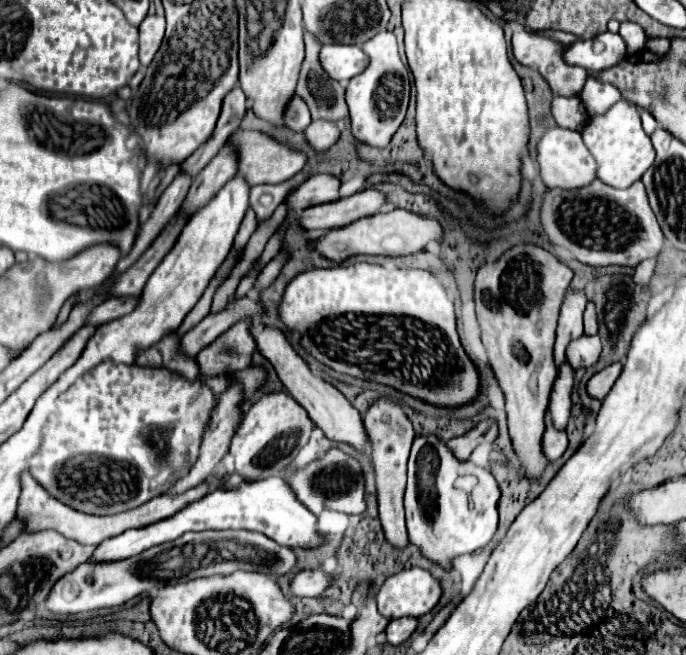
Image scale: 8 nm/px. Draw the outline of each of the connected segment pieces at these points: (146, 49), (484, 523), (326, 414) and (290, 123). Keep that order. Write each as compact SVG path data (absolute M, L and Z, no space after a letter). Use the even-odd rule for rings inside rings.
M146 16L140 24L140 62L148 66L162 44L164 38L164 18L162 16Z
M418 434L414 438L408 458L408 486L404 494L408 538L424 552L424 556L434 560L442 568L450 568L454 556L458 554L472 554L474 550L484 548L498 526L498 510L494 500L496 488L486 486L482 498L478 496L472 510L468 506L466 492L454 488L456 478L474 474L474 470L486 468L480 468L470 460L458 460L438 436Z
M252 324L250 326L250 334L256 342L256 350L274 366L278 378L282 380L282 384L286 386L286 390L292 394L292 398L308 412L310 420L324 430L328 440L334 442L346 442L352 444L358 450L366 450L368 446L368 436L364 432L362 426L362 416L360 412L344 398L342 392L338 392L332 384L324 382L322 378L318 378L308 364L296 354L296 350L290 346L290 342L286 340L284 332L278 328L270 328L264 324Z
M294 96L290 100L286 114L284 114L284 122L294 132L304 132L308 128L310 112L308 112L308 106L304 104L304 100L300 100L300 96Z

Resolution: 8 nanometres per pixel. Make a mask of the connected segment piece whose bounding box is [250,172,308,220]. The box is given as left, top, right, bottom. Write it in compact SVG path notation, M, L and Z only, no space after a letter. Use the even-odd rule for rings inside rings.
M296 174L294 178L282 182L282 184L264 184L264 186L252 186L250 190L250 208L256 212L258 220L266 220L272 216L272 212L278 208L278 204L284 202L284 196L302 180L306 180L306 174Z

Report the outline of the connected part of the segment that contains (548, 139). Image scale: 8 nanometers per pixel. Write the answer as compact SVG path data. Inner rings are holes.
M552 128L548 130L540 144L538 144L538 162L540 162L540 178L548 188L562 188L562 190L576 190L590 186L596 176L596 160L588 152L578 132L566 128Z

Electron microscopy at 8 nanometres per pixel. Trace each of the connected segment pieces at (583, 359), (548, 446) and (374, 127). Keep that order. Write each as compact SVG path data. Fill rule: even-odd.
M580 336L576 340L572 340L572 344L568 344L566 348L566 362L572 366L572 370L578 368L588 368L592 364L596 364L600 356L600 336Z
M546 410L546 416L544 416L544 426L546 428L544 428L544 434L542 434L542 454L548 460L558 460L564 454L564 450L568 448L566 432L554 428L548 410Z
M382 30L374 38L370 38L362 46L362 50L370 58L370 64L346 86L346 104L350 108L352 134L358 142L374 148L386 148L406 116L410 96L410 70L402 64L396 36L388 30Z

